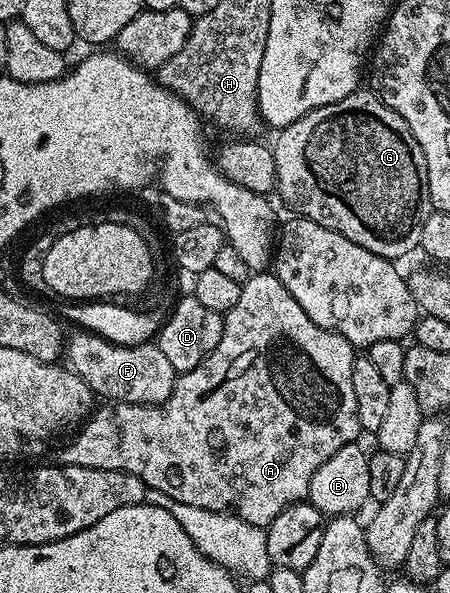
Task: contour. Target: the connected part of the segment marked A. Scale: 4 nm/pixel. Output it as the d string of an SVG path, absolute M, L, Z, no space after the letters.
M273 272L255 273L242 285L240 299L236 299L236 307L232 307L224 314L220 343L216 343L214 350L199 365L192 367L192 371L181 374L175 380L170 398L162 405L129 405L115 401L103 404L101 406L103 409L95 408L85 424L73 434L75 437L59 451L57 460L63 465L115 469L131 473L145 483L147 490L168 495L168 499L176 499L176 503L204 507L204 511L230 513L232 516L244 519L244 523L268 526L272 523L272 519L276 519L276 515L280 515L280 511L284 511L290 505L295 505L297 501L309 498L312 475L316 475L318 468L329 457L336 455L340 447L353 445L359 440L358 433L363 432L363 427L358 422L356 395L352 392L352 363L355 356L355 346L350 345L348 339L308 319L304 307L300 307L300 303L292 299L288 287L284 287L284 283L280 283L280 279L275 277Z

